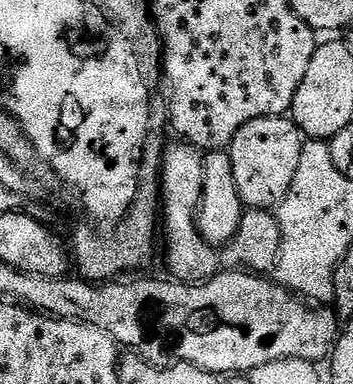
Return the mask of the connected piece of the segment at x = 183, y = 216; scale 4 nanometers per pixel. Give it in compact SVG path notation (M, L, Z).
M181 140L176 143L178 146L169 146L164 151L161 159L161 208L163 215L163 250L165 246L165 262L174 279L186 284L207 282L219 272L219 254L214 247L208 246L203 236L197 230L197 206L201 202L203 192L203 160L205 154L195 146Z

